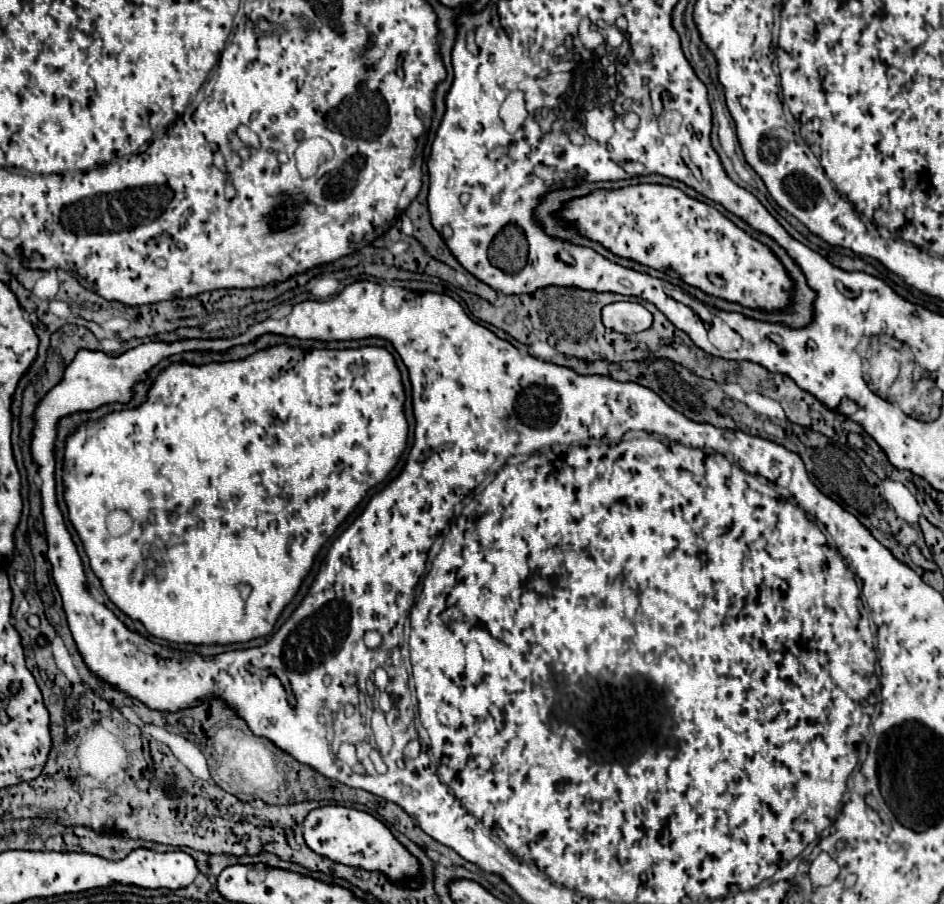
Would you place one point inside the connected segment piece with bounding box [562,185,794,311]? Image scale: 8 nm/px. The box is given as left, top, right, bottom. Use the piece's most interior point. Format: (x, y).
(659, 226)

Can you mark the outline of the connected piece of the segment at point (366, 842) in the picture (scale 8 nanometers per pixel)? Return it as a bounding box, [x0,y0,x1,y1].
[304,805,418,887]

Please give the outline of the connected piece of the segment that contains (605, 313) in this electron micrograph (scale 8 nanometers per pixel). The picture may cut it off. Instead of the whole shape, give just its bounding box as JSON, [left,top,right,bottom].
[602,301,652,335]

